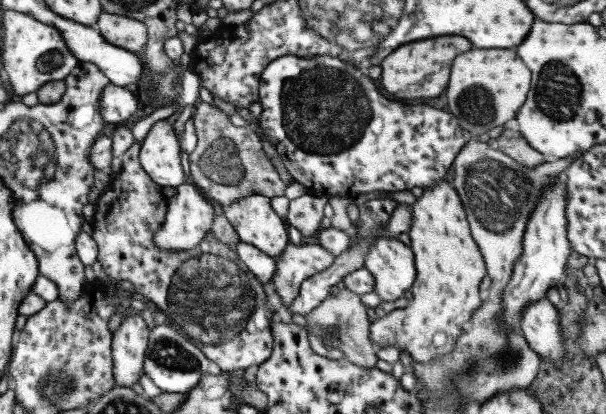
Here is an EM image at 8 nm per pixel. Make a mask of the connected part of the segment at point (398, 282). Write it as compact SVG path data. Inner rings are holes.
M378 237L364 256L364 266L373 278L373 291L384 302L404 302L415 279L411 248L395 237Z

